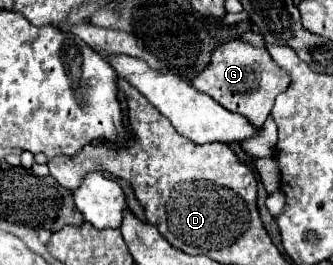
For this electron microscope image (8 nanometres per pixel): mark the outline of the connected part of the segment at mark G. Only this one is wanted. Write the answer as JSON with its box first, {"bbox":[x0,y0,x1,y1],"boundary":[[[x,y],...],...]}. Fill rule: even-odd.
{"bbox":[192,41,290,129],"boundary":[[[244,41],[222,43],[214,53],[210,65],[192,83],[200,93],[210,95],[224,109],[238,113],[250,121],[254,129],[260,129],[270,115],[274,99],[290,87],[290,75],[280,69],[266,49],[254,47]]]}

